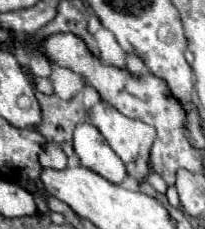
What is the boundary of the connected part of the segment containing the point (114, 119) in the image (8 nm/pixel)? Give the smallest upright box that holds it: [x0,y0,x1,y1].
[89,102,155,182]

